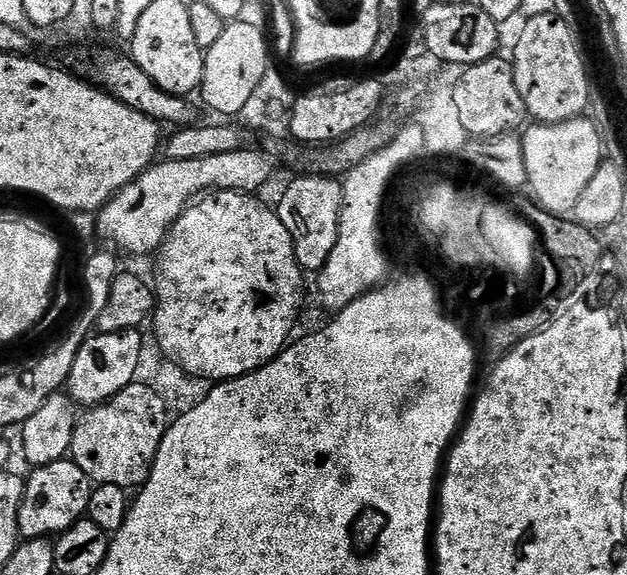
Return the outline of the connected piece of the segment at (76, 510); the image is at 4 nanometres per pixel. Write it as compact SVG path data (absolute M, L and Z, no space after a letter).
M63 459L56 463L39 465L34 474L24 481L24 495L18 512L18 531L23 538L57 538L58 534L68 531L77 521L86 517L90 502L92 482L73 459Z

